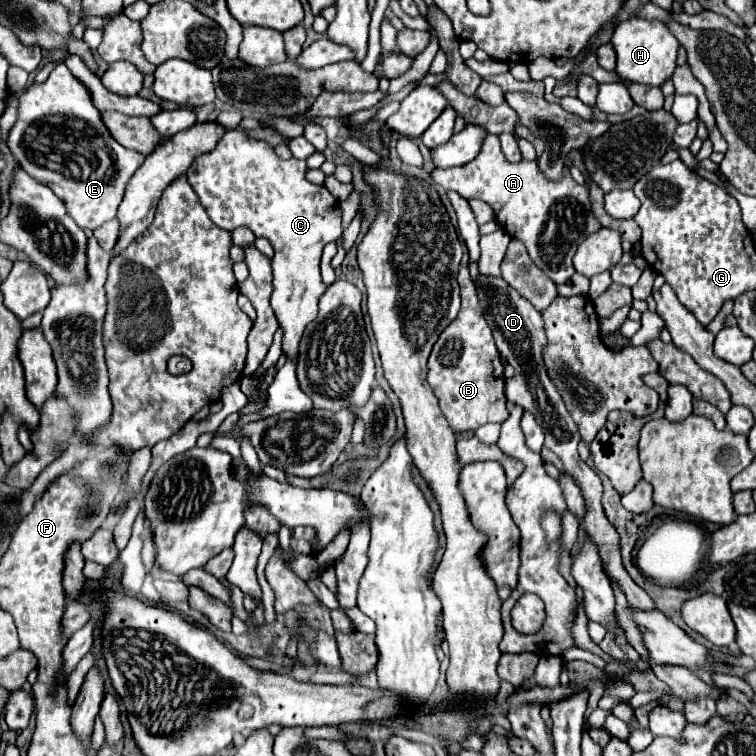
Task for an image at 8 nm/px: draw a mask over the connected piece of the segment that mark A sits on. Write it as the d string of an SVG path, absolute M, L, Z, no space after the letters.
M497 135L485 137L481 153L471 163L451 169L435 169L431 179L436 185L457 191L465 199L481 199L491 205L499 225L527 247L533 263L553 283L567 283L571 279L575 273L571 259L579 243L601 229L601 223L597 223L591 211L589 189L585 185L577 185L569 171L565 171L561 181L549 181L535 161L509 163L501 151Z

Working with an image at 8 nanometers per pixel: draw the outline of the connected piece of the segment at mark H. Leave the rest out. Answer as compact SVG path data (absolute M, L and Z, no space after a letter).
M641 17L623 21L615 33L611 35L611 43L615 45L617 53L617 73L623 79L643 83L643 85L657 85L661 87L667 79L671 79L677 67L677 39L661 21L647 21Z

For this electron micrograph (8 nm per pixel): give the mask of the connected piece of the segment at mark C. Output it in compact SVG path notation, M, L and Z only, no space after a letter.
M225 131L223 139L219 139L217 147L209 153L199 155L187 171L187 179L195 193L201 199L207 215L221 229L233 231L237 227L249 227L257 237L267 237L275 249L273 257L273 295L271 307L277 315L277 321L283 329L283 353L287 359L297 361L299 341L305 327L317 317L317 303L327 285L321 279L319 261L321 251L329 241L337 241L343 233L341 229L341 209L337 207L337 199L319 185L313 185L305 179L307 163L299 159L283 161L275 155L273 147L261 139L249 137L245 131Z

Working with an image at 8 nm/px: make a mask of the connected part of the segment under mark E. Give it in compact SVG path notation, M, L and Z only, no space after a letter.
M61 63L57 65L45 83L31 83L19 97L19 119L9 133L9 149L17 163L39 183L45 183L67 207L67 213L81 229L101 227L105 221L117 217L117 207L123 199L123 191L131 175L143 165L145 157L137 151L119 145L101 121L99 111L91 103L89 91L71 75Z

